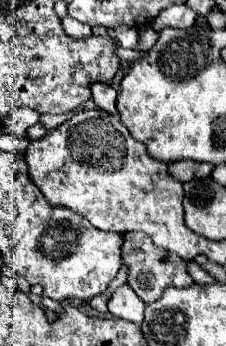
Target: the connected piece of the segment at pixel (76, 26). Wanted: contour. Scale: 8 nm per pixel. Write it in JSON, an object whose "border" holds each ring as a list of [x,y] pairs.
{"border":[[[71,17],[61,19],[61,23],[63,23],[63,31],[65,31],[69,37],[73,37],[73,39],[87,39],[87,37],[93,35],[93,31],[91,31],[89,25],[79,23],[79,21],[71,19]]]}

